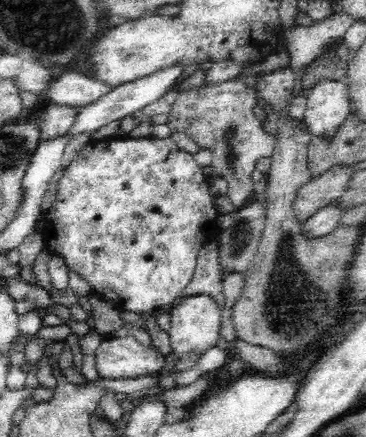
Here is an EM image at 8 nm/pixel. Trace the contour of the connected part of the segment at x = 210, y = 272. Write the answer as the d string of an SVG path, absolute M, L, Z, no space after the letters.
M217 239L212 240L201 248L197 256L197 263L193 279L182 292L182 299L196 295L208 295L214 298L218 306L224 306L224 287L222 272L219 271Z

